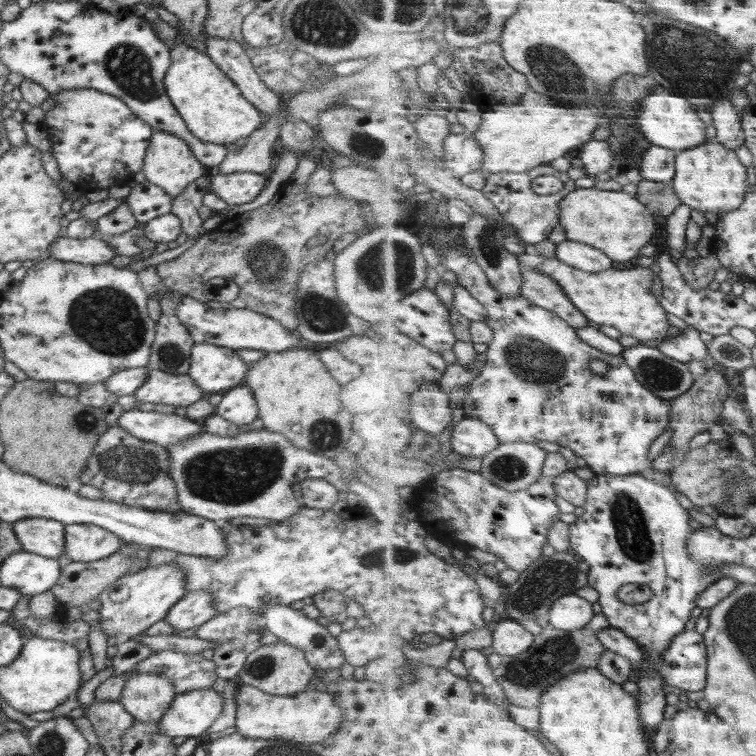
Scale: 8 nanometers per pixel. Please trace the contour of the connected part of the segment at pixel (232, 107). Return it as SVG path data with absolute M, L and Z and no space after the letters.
M178 41L171 48L170 57L172 57L172 64L164 76L166 94L172 101L178 115L183 118L188 131L195 138L204 143L232 147L232 144L237 140L252 135L264 124L265 116L250 101L246 100L234 81L230 80L230 77L226 76L226 73L218 68L218 65L206 53Z

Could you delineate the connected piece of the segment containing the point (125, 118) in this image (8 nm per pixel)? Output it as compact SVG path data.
M78 88L78 89L70 89L64 90L62 92L57 93L54 96L55 99L55 106L54 108L50 109L49 112L46 112L46 119L40 124L42 130L48 133L50 137L50 141L52 142L52 154L55 159L58 161L58 167L60 172L62 173L62 178L64 180L70 181L74 184L76 189L80 189L80 194L84 195L91 191L96 191L100 189L107 189L109 190L111 187L118 186L121 183L130 183L132 176L136 172L142 172L142 167L144 167L145 162L145 153L148 149L151 136L153 134L153 129L143 122L141 118L136 117L128 105L118 97L106 94L105 92L95 91L92 89L86 88Z

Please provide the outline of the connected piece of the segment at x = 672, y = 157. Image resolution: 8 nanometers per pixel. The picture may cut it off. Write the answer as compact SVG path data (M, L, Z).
M652 145L644 154L641 170L645 180L673 184L677 176L678 151L664 146Z

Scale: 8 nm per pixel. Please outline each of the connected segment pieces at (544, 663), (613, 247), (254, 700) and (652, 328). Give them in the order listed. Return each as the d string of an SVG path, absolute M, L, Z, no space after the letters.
M588 627L580 630L548 628L537 636L529 651L516 656L504 656L494 652L489 655L489 662L495 678L508 694L510 703L524 708L540 709L542 696L548 692L548 688L554 687L576 672L590 668L598 669L606 651L598 633Z
M600 188L579 189L572 192L562 204L562 216L560 224L566 228L567 238L601 248L603 252L615 261L628 262L633 258L639 258L642 248L648 246L658 232L658 220L648 205L643 204L637 196L628 192L612 192L612 190L600 190Z
M241 685L236 695L236 731L250 739L283 739L298 744L323 743L330 735L336 733L344 719L342 710L327 692L314 687L292 696L276 696L259 688Z
M533 250L518 254L517 258L524 266L540 270L556 279L574 304L600 325L612 325L625 335L636 337L641 342L655 343L664 341L670 336L670 316L666 307L661 303L661 297L652 293L656 284L656 274L651 268L636 267L632 270L606 270L605 272L585 272L584 270L561 262L559 258L546 258Z

